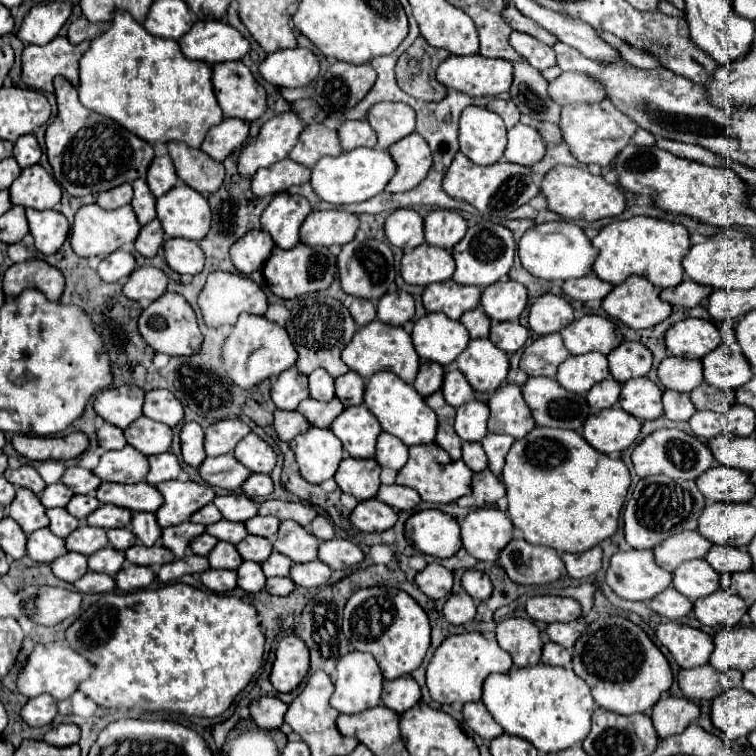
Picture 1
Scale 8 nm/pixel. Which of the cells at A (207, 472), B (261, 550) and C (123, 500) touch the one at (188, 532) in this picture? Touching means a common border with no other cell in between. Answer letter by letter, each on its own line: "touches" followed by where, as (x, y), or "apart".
A: apart
B: apart
C: apart

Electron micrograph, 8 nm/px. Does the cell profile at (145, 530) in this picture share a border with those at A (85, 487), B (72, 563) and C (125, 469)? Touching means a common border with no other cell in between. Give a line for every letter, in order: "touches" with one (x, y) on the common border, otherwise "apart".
A: apart
B: apart
C: apart

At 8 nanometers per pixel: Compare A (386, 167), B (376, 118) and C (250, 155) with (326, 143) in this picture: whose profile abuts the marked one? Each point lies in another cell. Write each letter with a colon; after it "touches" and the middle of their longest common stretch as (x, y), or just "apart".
A: touches (328, 155)
B: apart
C: touches (296, 141)

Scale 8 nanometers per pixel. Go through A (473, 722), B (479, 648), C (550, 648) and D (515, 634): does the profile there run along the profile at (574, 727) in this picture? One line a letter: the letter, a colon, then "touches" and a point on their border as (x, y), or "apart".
A: touches (492, 715)
B: touches (491, 674)
C: touches (555, 665)
D: touches (526, 666)

